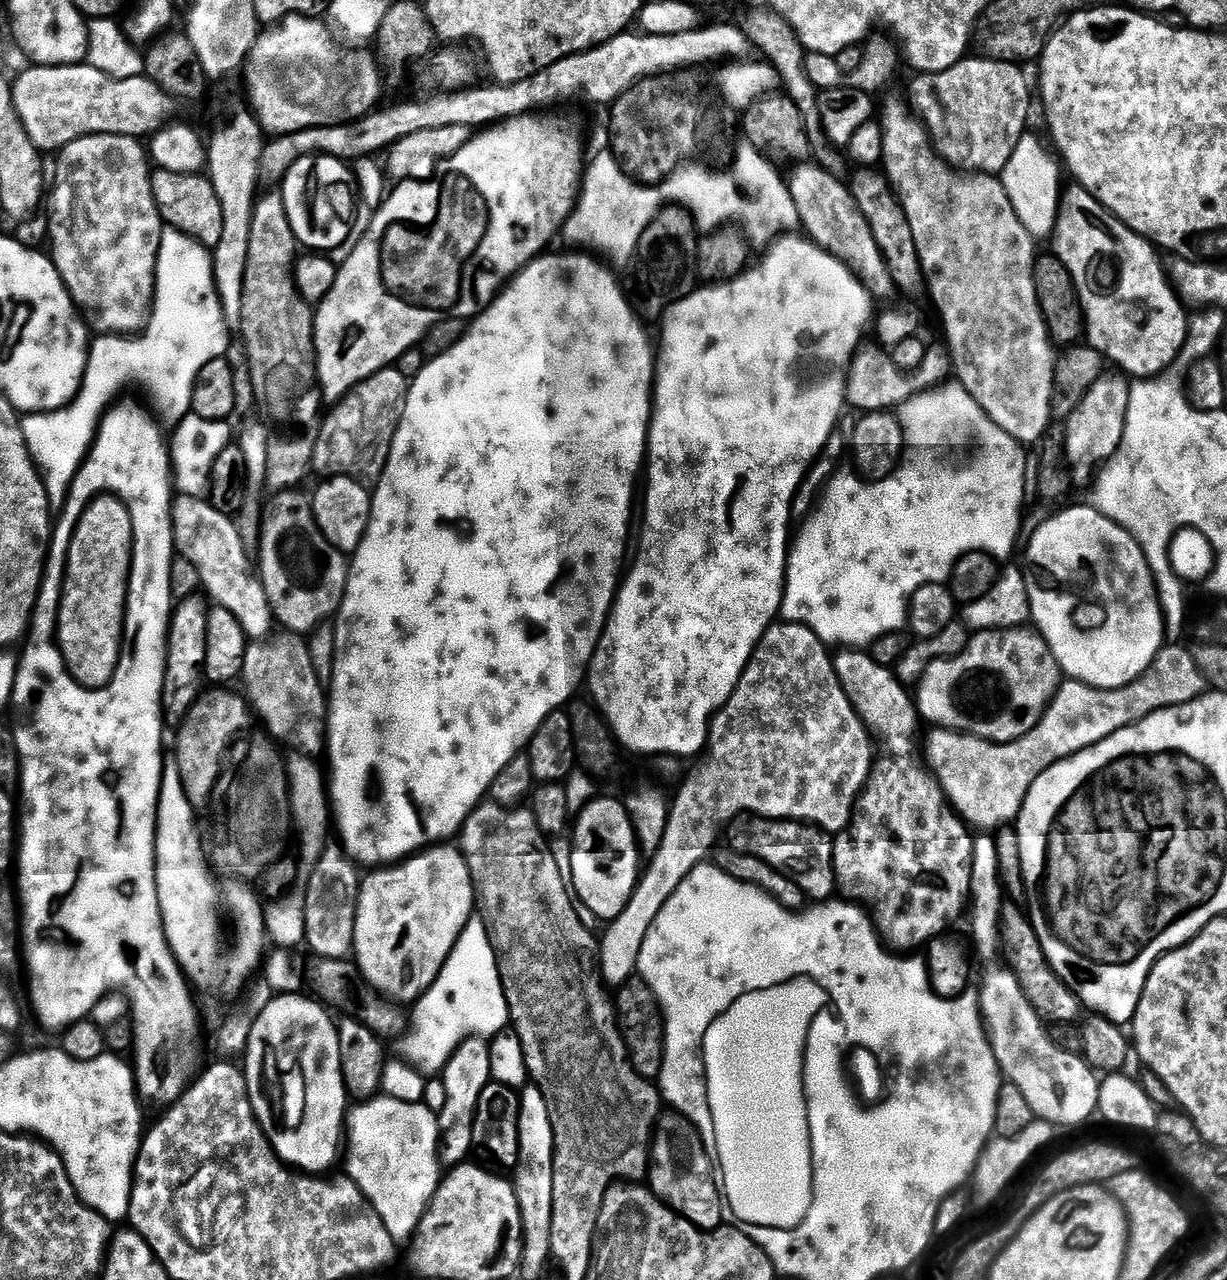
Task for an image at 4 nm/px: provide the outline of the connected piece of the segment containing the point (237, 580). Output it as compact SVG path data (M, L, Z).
M177 495L172 506L172 542L183 559L194 562L203 591L208 591L219 607L230 610L249 641L264 642L273 635L274 617L264 583L254 574L253 561L248 561L249 549L244 547L233 517L222 514L205 499Z

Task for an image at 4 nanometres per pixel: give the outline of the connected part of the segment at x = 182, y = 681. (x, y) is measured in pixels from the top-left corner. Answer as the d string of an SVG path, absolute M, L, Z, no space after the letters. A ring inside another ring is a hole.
M195 595L189 600L179 601L170 621L162 706L165 723L172 728L179 727L184 716L192 708L193 702L200 695L200 689L194 684L198 678L201 679L203 673L206 658L206 622L208 621L206 604L203 604L200 599L199 595Z

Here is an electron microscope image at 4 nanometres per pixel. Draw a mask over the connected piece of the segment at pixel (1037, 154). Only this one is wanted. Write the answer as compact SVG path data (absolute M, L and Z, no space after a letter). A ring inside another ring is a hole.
M1026 134L1020 139L1018 146L1014 146L1014 154L1010 154L1010 162L1006 162L1006 166L998 176L1010 198L1010 206L1014 206L1014 214L1018 214L1018 222L1026 226L1026 230L1037 242L1047 241L1056 228L1056 215L1062 191L1061 165L1057 157L1049 152L1044 149L1044 144L1038 137Z

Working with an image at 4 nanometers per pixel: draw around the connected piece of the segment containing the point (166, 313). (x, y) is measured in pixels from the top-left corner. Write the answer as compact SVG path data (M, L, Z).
M166 230L160 239L154 295L142 334L97 335L88 349L84 381L72 403L56 412L34 412L21 419L20 429L28 453L44 477L49 505L60 506L68 499L68 491L72 489L80 465L88 456L100 421L123 384L137 380L152 394L159 419L165 425L179 424L192 411L198 370L202 370L206 362L225 355L228 331L230 328L216 293L216 281L212 277L209 249L184 232Z

